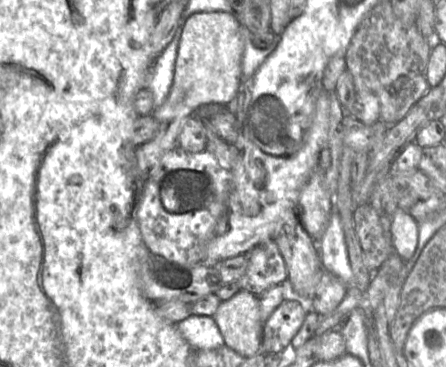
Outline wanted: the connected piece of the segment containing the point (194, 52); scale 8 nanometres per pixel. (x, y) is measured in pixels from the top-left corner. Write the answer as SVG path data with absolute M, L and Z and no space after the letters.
M232 12L196 13L186 20L184 26L172 87L163 104L150 113L158 122L158 131L153 139L134 150L137 189L151 173L159 155L178 146L178 134L183 122L205 104L228 105L237 95L241 83L244 39L242 26Z

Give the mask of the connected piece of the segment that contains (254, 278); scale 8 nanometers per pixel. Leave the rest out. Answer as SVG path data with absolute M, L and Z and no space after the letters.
M273 240L258 244L244 255L248 258L248 266L245 274L236 281L241 290L251 292L258 297L268 288L280 285L288 279L284 259Z

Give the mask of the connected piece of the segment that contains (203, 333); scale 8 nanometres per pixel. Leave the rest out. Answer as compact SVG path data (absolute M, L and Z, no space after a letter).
M191 315L176 326L193 350L214 350L225 345L212 316Z

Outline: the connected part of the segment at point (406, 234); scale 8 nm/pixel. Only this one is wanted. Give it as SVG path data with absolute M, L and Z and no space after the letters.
M397 208L392 219L391 236L394 252L403 261L409 261L417 246L418 222L404 210Z

